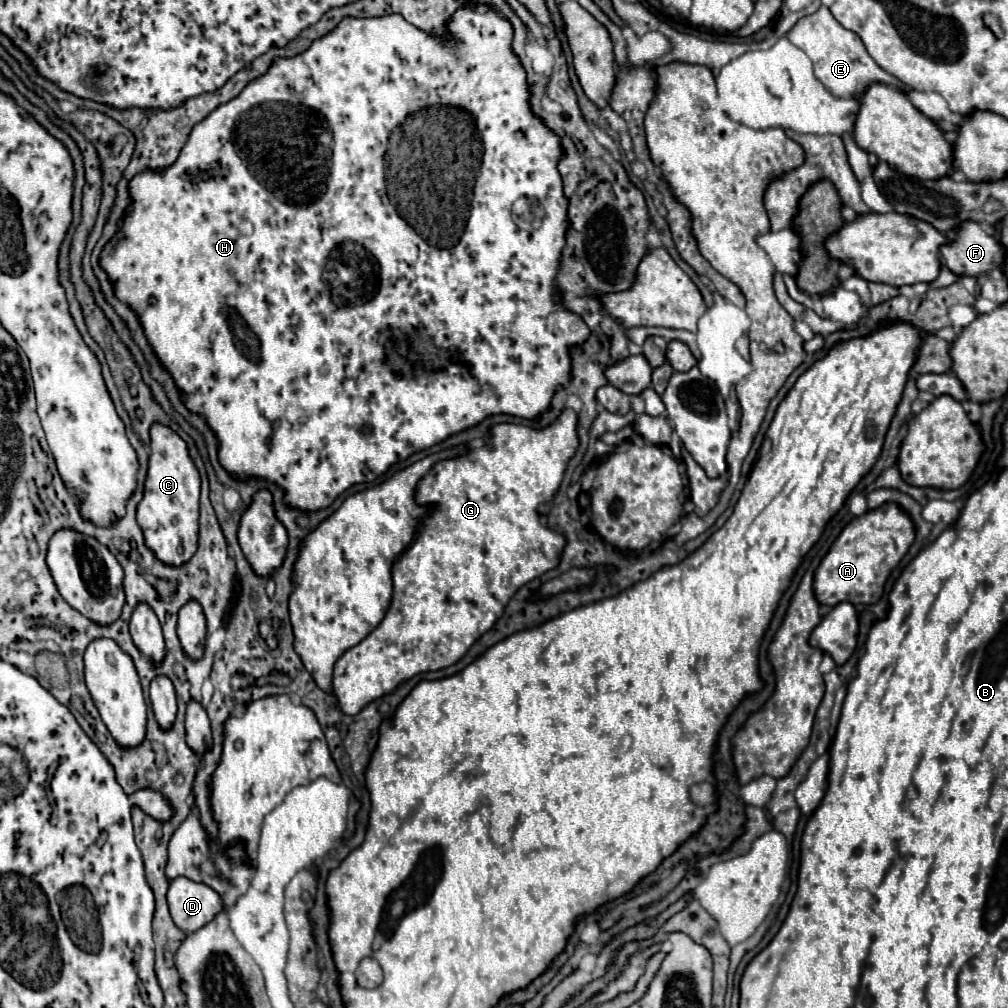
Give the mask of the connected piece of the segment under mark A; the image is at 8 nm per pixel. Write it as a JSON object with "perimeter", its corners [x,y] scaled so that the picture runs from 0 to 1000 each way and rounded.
{"perimeter":[[[877,499],[869,505],[859,507],[855,513],[845,515],[808,568],[810,594],[815,600],[825,602],[835,596],[847,600],[871,598],[877,588],[877,578],[881,570],[901,549],[907,533],[907,517],[891,499]]]}

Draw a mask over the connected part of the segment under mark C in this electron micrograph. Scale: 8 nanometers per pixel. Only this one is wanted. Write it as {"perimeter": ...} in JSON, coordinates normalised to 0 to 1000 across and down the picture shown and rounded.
{"perimeter":[[[163,422],[151,424],[149,428],[151,439],[149,439],[149,463],[147,463],[147,473],[143,481],[143,495],[137,501],[137,521],[143,529],[143,539],[145,543],[159,555],[163,561],[169,563],[181,563],[190,555],[190,551],[196,545],[196,493],[198,493],[198,471],[187,451],[185,439],[169,426]]]}

